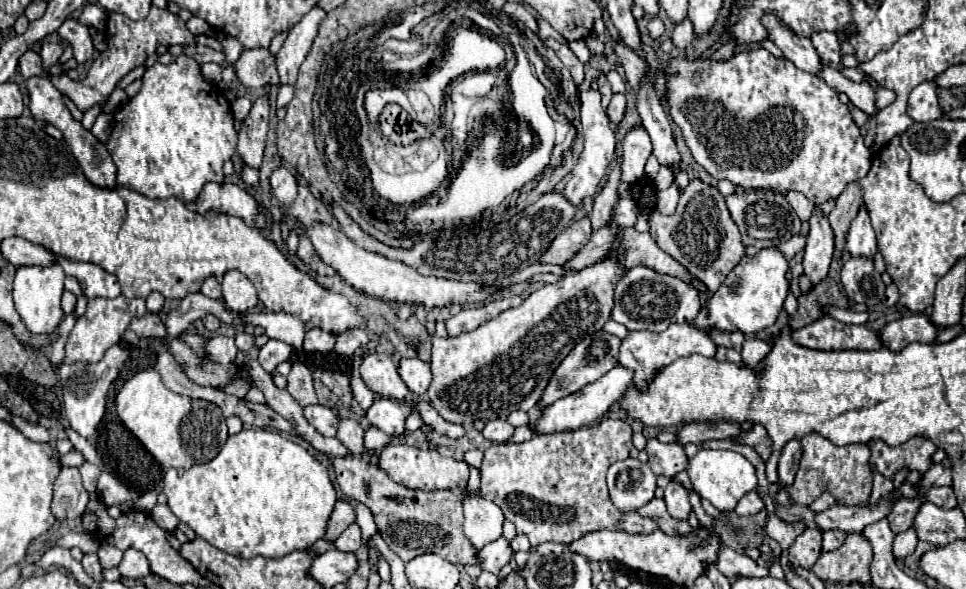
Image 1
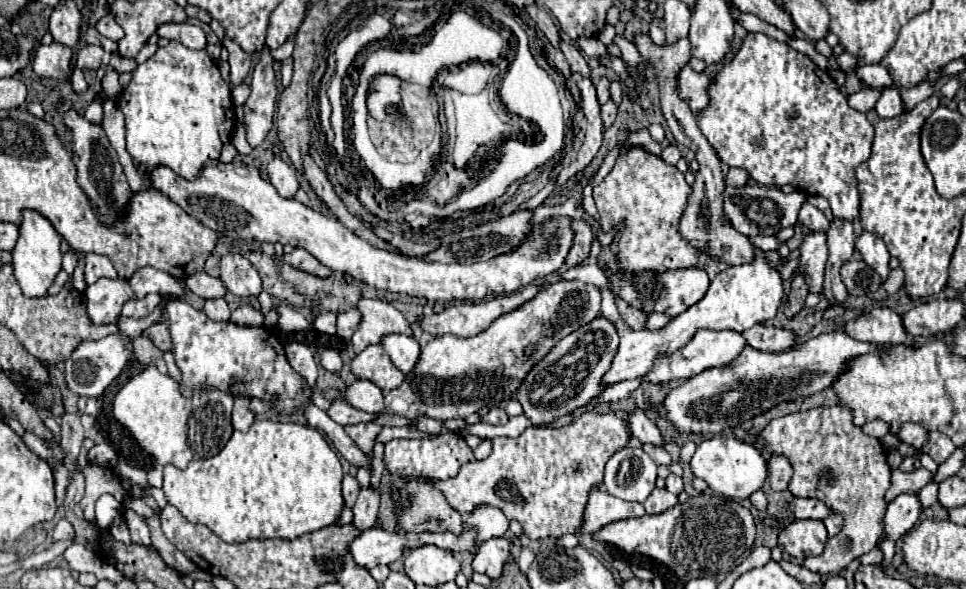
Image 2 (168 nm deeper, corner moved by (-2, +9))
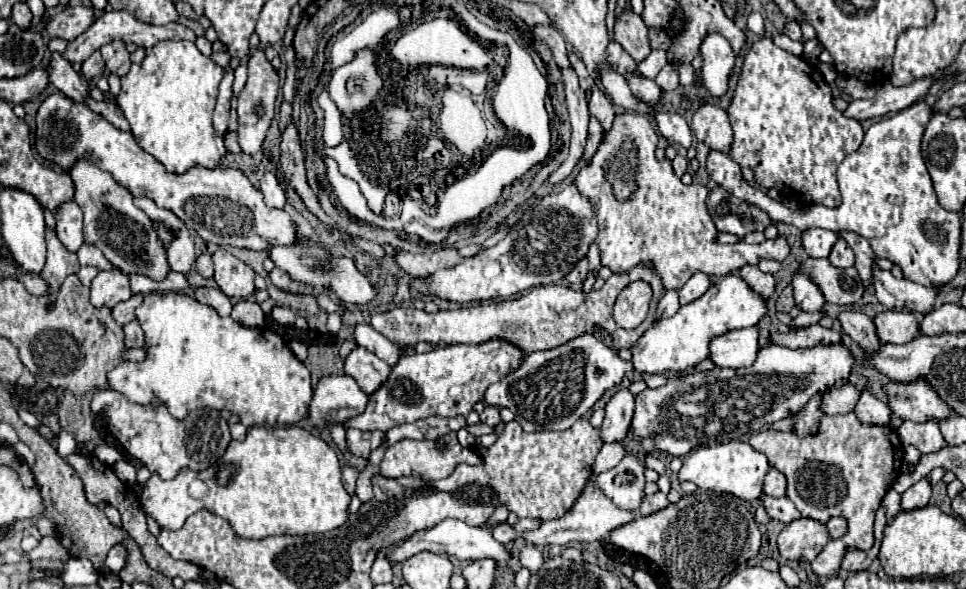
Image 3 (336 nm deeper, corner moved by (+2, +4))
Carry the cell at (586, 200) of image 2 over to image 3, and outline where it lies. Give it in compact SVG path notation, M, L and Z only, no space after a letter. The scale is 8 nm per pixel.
M594 86L592 94L590 94L590 114L598 118L598 122L602 124L602 128L606 132L612 128L614 108L612 108L612 102L604 96L604 92L598 86Z

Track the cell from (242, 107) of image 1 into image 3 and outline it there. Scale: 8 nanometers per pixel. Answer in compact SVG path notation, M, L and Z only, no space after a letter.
M240 64L234 68L234 94L236 96L244 88L244 84L246 84L246 64Z

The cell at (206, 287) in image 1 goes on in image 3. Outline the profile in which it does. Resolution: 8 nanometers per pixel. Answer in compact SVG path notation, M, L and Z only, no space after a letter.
M202 254L202 256L198 256L198 260L196 260L196 272L198 272L198 274L202 274L204 278L210 278L210 276L214 274L210 254Z

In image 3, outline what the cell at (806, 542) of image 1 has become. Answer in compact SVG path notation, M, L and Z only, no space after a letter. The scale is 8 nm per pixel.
M798 518L780 532L778 550L784 560L812 562L828 544L828 540L830 536L822 522L812 518Z

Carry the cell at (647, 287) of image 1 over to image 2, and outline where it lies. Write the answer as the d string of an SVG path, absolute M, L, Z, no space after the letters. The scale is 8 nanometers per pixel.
M604 267L604 275L608 279L608 287L614 297L624 299L630 303L630 307L638 307L640 311L646 311L646 315L652 313L664 313L670 319L684 313L688 307L698 303L706 291L708 291L708 275L702 269L690 267L690 269L676 269L676 271L640 271L640 273L626 273L616 267Z

